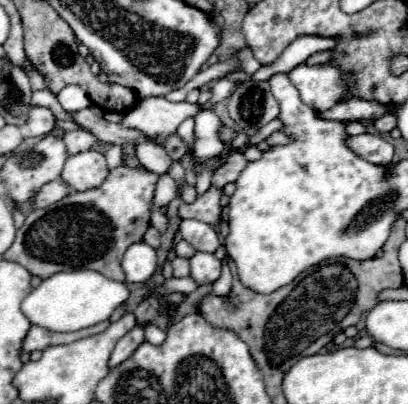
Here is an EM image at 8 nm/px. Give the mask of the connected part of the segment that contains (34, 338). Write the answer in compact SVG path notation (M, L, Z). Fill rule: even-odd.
M32 325L30 331L28 331L28 335L24 337L22 349L30 353L30 351L34 351L34 349L46 349L46 347L50 347L50 345L74 343L74 341L78 341L78 339L96 335L98 331L100 331L100 325L86 327L86 329L80 329L80 331L72 331L72 333L54 333L54 331L48 331L48 329L42 329L42 327Z

